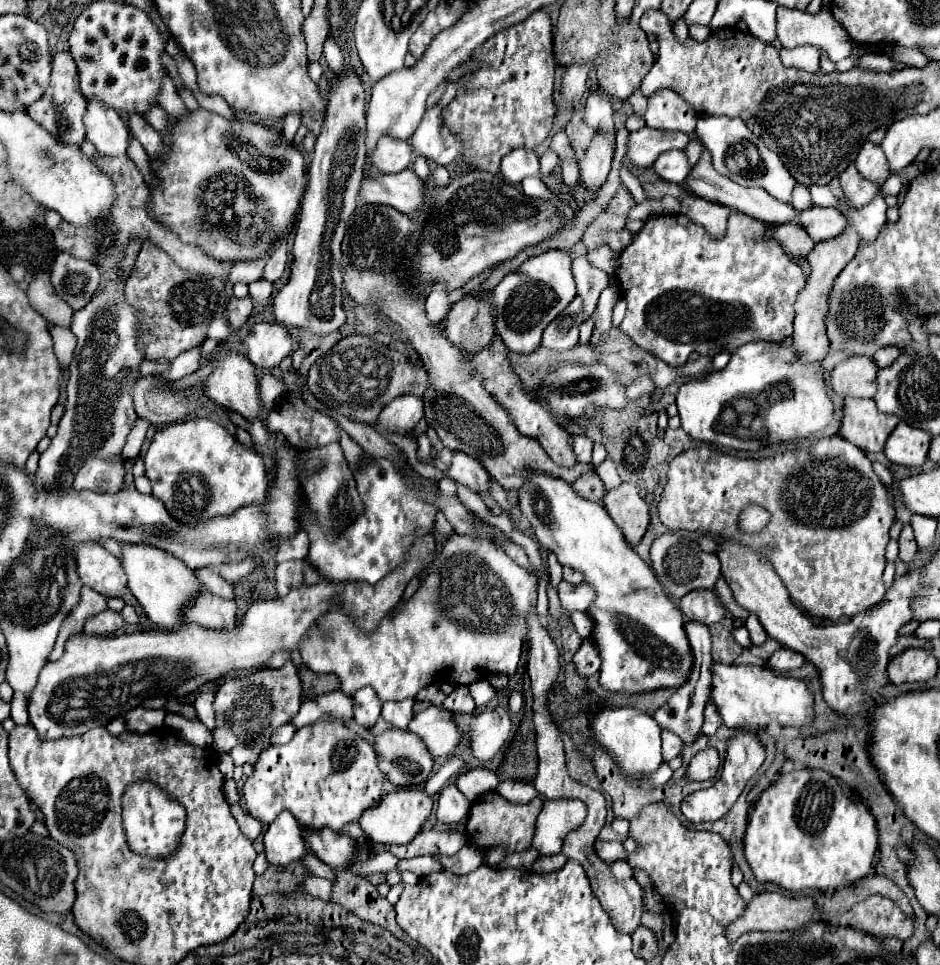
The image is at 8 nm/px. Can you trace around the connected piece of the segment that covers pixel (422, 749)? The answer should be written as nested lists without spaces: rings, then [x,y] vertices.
[[[390,730],[374,744],[380,770],[394,786],[414,788],[434,774],[434,760],[426,746],[412,732]]]

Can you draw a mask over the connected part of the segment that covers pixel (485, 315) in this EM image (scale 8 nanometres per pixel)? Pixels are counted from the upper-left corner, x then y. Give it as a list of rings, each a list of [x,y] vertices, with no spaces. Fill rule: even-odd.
[[[466,296],[460,304],[452,304],[444,334],[456,348],[466,352],[476,352],[488,346],[494,336],[490,300]]]

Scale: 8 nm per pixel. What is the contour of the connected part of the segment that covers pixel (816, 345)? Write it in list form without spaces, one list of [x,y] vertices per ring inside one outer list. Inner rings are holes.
[[[846,216],[846,220],[848,222],[846,222],[846,228],[842,234],[838,234],[836,238],[818,242],[806,258],[812,272],[810,272],[806,290],[800,292],[800,298],[796,302],[796,320],[794,320],[794,334],[792,334],[792,344],[790,344],[802,364],[816,364],[828,356],[828,338],[826,338],[826,330],[824,330],[824,316],[828,310],[826,296],[828,296],[828,290],[832,288],[836,274],[840,274],[840,270],[854,258],[858,242],[860,242],[860,236],[858,236],[852,220],[848,216]]]

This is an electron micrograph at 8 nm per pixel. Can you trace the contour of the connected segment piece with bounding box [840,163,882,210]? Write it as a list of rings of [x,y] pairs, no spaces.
[[[854,163],[840,174],[840,188],[844,192],[846,206],[852,210],[864,208],[868,202],[872,202],[882,192],[880,184],[868,182],[864,176],[860,176]]]

